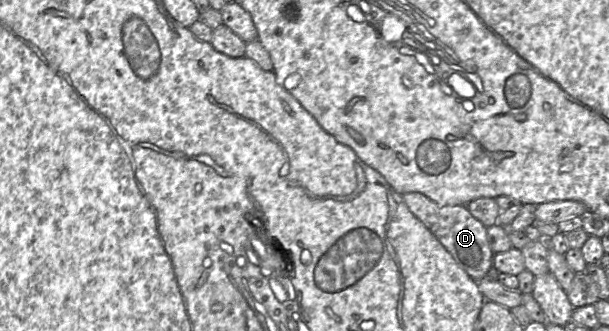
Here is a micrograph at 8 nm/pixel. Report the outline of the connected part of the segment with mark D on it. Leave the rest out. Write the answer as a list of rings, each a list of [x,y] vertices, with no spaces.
[[[409,192],[402,195],[409,210],[435,235],[455,262],[474,281],[484,278],[493,268],[493,257],[487,227],[476,219],[465,205],[438,205],[422,193]]]

